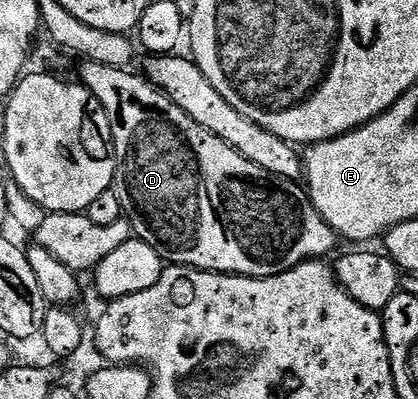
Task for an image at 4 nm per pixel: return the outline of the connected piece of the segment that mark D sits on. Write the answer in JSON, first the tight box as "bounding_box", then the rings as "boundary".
{"bounding_box":[78,60,337,278],"boundary":[[[88,60],[86,62],[80,63],[79,68],[79,76],[78,79],[81,83],[86,86],[86,88],[91,91],[97,98],[97,102],[101,102],[101,106],[105,110],[105,114],[109,118],[109,126],[111,127],[111,142],[115,146],[115,183],[113,185],[113,190],[116,194],[119,195],[119,201],[121,202],[121,206],[123,207],[123,214],[126,220],[131,224],[132,233],[138,239],[143,240],[149,246],[153,246],[153,250],[157,250],[157,254],[161,257],[164,262],[171,266],[178,266],[181,268],[196,268],[197,270],[201,270],[202,272],[226,272],[229,276],[252,276],[253,278],[269,278],[270,276],[276,276],[277,274],[281,274],[282,272],[288,272],[289,270],[293,270],[296,268],[298,264],[303,264],[306,260],[317,260],[320,258],[327,258],[327,255],[330,254],[331,251],[335,248],[335,240],[337,241],[337,233],[328,226],[327,223],[323,221],[321,218],[321,214],[317,211],[317,209],[313,206],[313,202],[311,201],[310,195],[304,187],[302,183],[296,182],[294,180],[287,180],[285,177],[274,176],[267,170],[263,170],[261,166],[257,166],[256,162],[251,162],[249,159],[242,156],[241,153],[237,151],[233,146],[229,144],[229,142],[223,141],[221,138],[217,136],[217,134],[211,133],[205,127],[198,125],[197,122],[193,120],[183,110],[180,106],[175,105],[173,101],[171,101],[170,97],[166,95],[160,88],[156,88],[154,84],[151,83],[148,79],[144,78],[142,75],[134,76],[134,71],[125,69],[125,68],[110,68],[109,66],[101,66],[97,62],[93,62],[92,60]]]}

